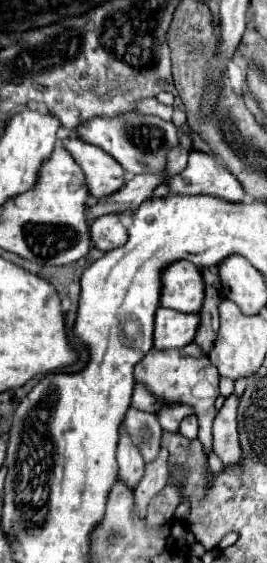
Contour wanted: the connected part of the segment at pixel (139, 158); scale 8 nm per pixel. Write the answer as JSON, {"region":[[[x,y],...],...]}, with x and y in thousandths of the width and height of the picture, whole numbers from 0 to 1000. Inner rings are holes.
{"region":[[[468,199],[431,210],[348,210],[288,227],[288,242],[386,263],[491,309],[603,309],[610,295],[625,295],[625,274],[670,259],[678,234],[648,217],[513,199]]]}

